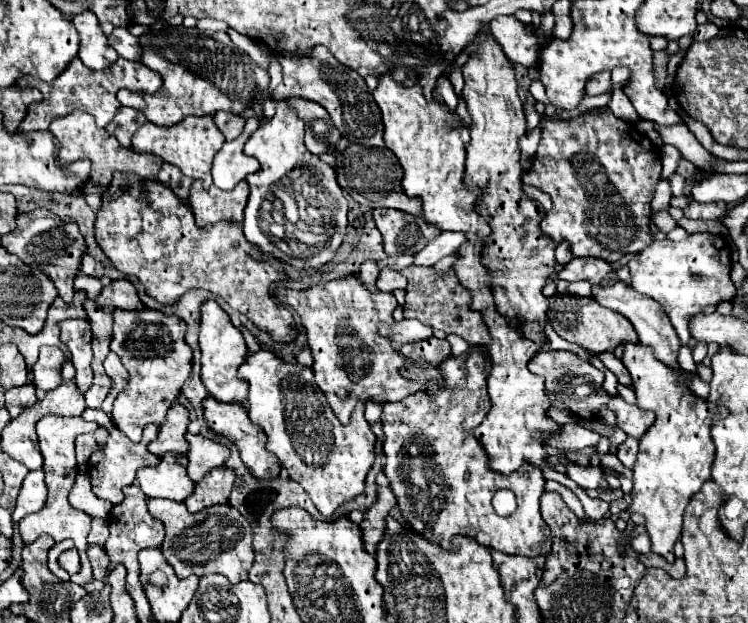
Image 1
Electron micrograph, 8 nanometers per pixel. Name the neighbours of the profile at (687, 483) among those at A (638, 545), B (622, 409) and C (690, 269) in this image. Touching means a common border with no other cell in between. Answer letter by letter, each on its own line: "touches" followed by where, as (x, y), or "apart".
A: touches (650, 541)
B: touches (653, 421)
C: touches (691, 383)

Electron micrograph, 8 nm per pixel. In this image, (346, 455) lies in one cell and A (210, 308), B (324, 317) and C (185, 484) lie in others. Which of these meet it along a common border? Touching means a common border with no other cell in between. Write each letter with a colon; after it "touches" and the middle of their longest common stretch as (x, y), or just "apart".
A: touches (241, 378)
B: touches (329, 403)
C: apart

